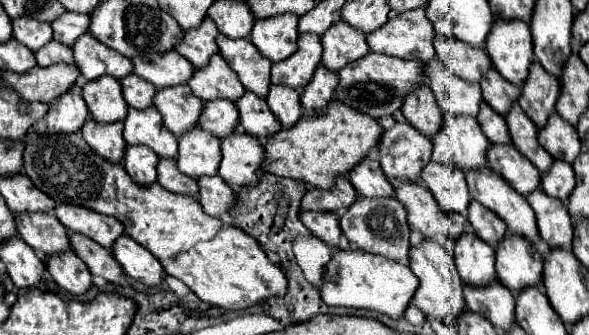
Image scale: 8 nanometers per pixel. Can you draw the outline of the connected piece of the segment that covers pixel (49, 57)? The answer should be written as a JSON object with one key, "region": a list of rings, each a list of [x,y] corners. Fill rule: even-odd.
{"region":[[[48,43],[48,47],[42,47],[40,51],[36,51],[36,61],[40,67],[50,67],[54,63],[76,63],[74,61],[74,53],[70,47],[64,47],[62,43]]]}

